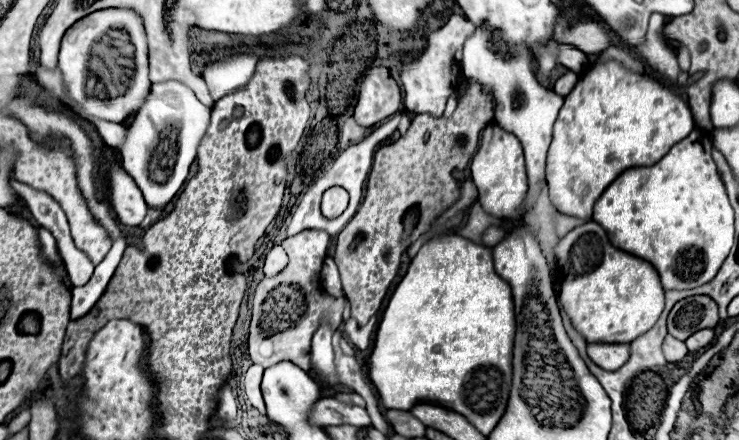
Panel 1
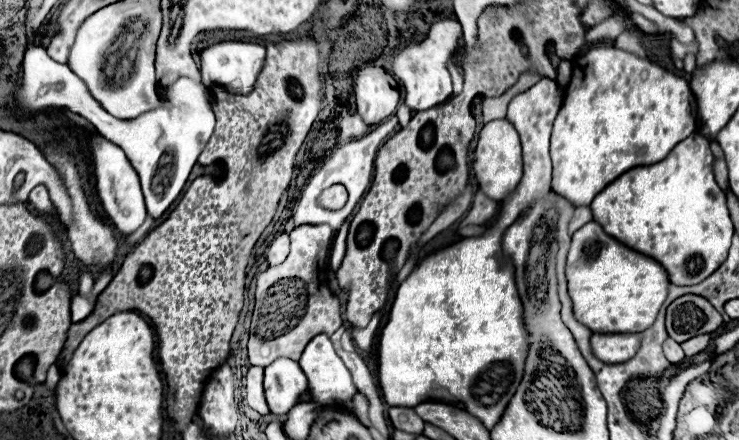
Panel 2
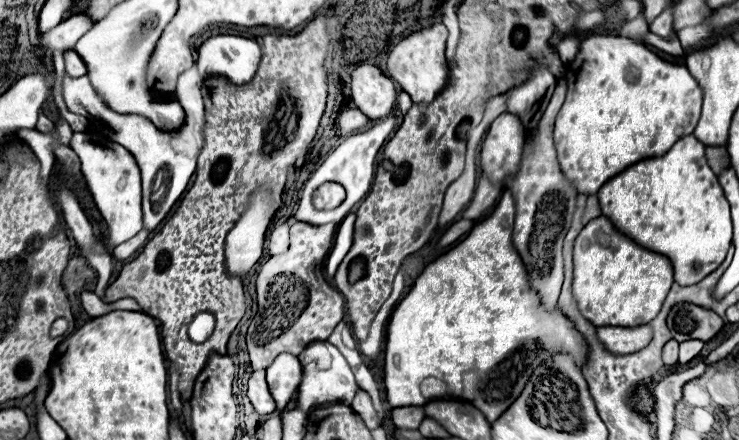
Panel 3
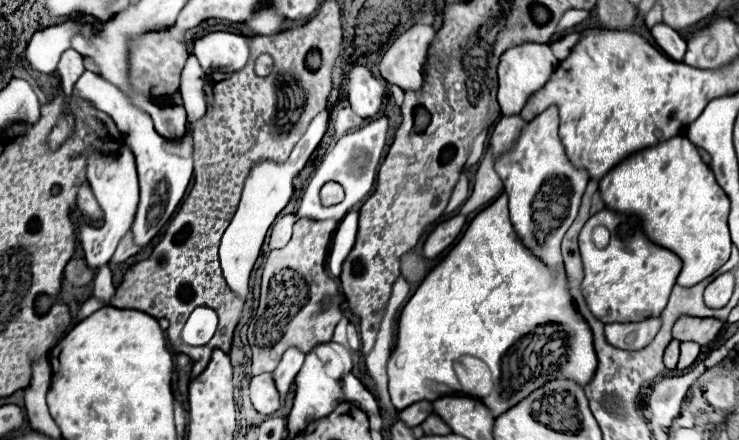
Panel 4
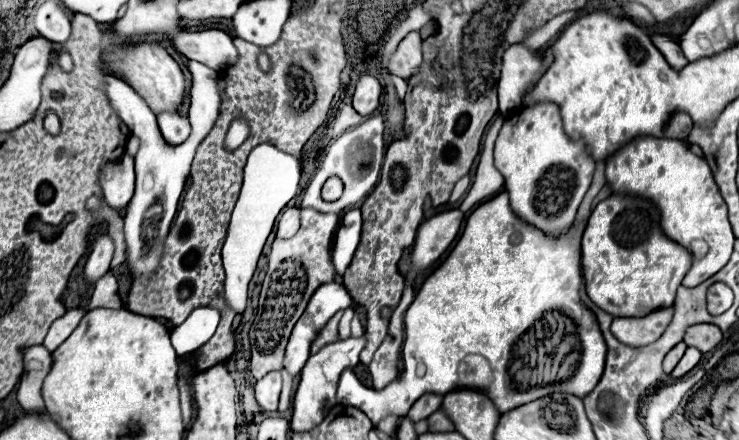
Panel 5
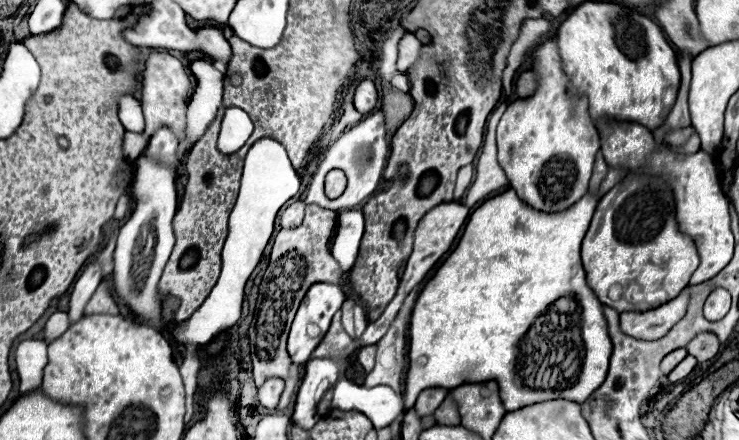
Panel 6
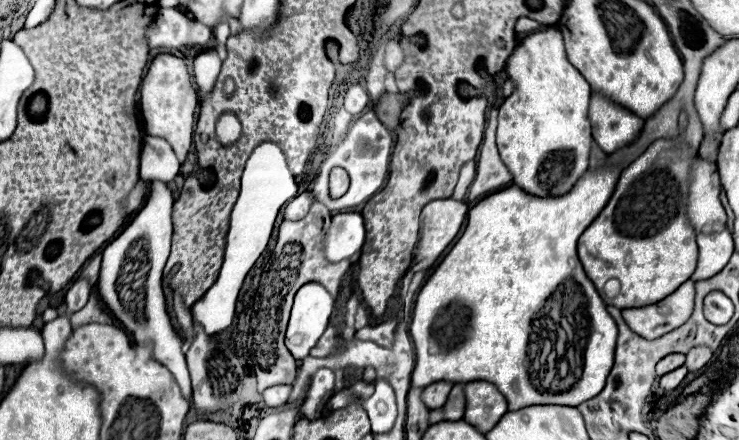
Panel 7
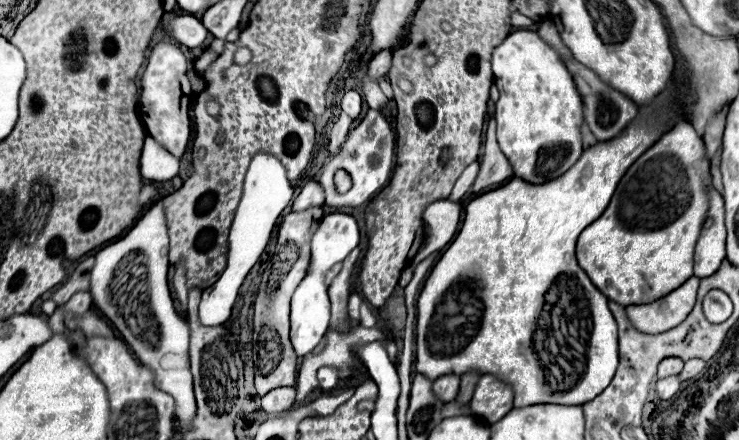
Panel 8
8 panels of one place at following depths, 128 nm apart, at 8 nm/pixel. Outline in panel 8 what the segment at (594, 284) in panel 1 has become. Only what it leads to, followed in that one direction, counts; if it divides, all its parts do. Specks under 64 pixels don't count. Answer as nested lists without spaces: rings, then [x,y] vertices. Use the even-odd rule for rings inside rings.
[[[688,122],[676,124],[654,146],[650,146],[620,180],[606,212],[590,224],[578,238],[578,262],[596,284],[596,288],[620,306],[650,304],[692,276],[694,246],[706,220],[706,186],[704,142]]]

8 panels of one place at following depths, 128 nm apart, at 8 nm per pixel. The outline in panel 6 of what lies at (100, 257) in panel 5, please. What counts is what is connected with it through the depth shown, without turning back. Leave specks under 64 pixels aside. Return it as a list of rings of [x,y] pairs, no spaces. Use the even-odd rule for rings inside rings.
[[[94,258],[74,284],[74,292],[70,296],[70,310],[68,310],[72,324],[84,316],[86,300],[90,300],[90,296],[94,294],[94,288],[98,288],[100,282],[102,282],[102,264],[98,258]]]

